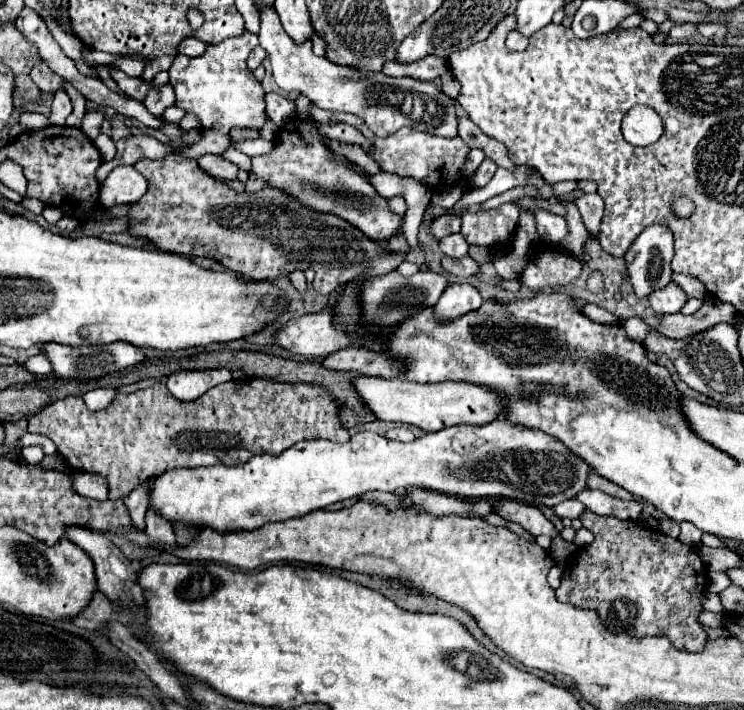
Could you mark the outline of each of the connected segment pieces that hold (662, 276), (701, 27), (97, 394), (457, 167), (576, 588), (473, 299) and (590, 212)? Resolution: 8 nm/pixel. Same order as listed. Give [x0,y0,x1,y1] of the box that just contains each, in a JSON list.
[[624,225,672,297],[698,23,724,37],[82,389,116,411],[370,127,470,191],[556,511,706,651],[434,283,482,321],[572,193,604,235]]

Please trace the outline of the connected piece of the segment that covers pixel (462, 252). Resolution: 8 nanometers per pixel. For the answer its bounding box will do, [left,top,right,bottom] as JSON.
[440,233,468,259]

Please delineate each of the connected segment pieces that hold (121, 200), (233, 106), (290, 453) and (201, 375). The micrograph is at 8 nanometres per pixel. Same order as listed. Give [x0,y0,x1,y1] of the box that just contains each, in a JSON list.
[[100,165,146,207],[170,31,266,159],[150,419,592,531],[166,369,232,401]]

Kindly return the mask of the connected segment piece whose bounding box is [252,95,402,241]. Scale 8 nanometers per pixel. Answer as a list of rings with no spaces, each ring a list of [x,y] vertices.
[[[300,95],[296,99],[296,105],[298,117],[284,125],[280,137],[274,143],[274,149],[268,155],[252,159],[252,173],[262,177],[270,187],[288,191],[288,195],[308,203],[316,211],[334,213],[348,219],[348,223],[364,231],[364,235],[368,235],[372,241],[390,239],[392,235],[396,235],[402,227],[402,217],[394,215],[388,209],[388,199],[380,197],[364,175],[358,175],[344,163],[332,161],[334,153],[322,143],[324,135],[308,121],[310,99],[304,99],[304,95]]]

